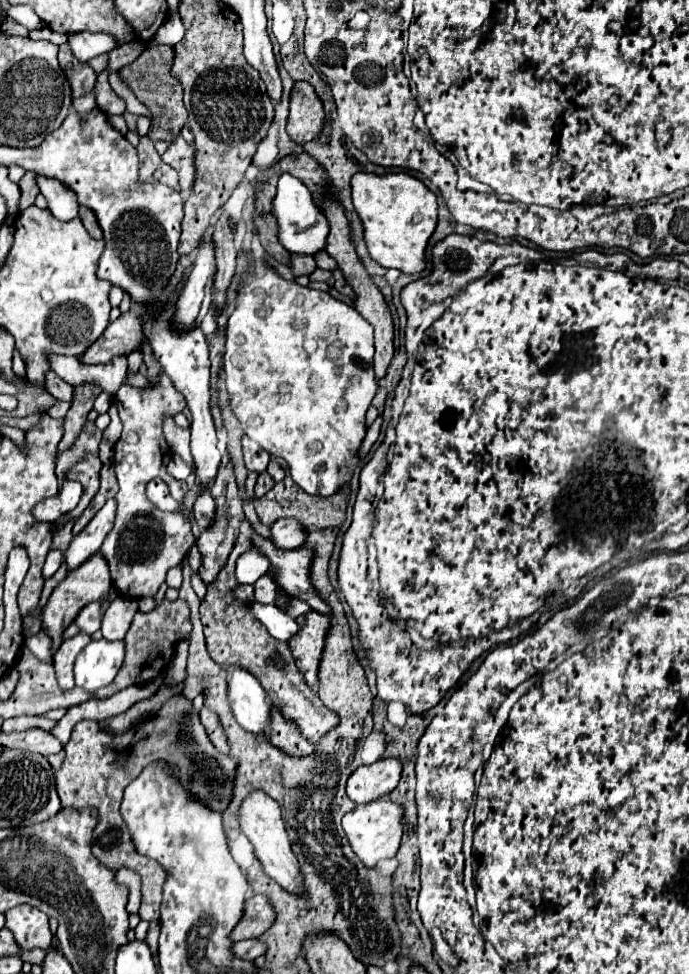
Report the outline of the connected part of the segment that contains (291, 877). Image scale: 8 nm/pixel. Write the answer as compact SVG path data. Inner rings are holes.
M255 790L243 800L241 812L239 812L239 822L241 822L241 832L253 844L255 854L257 854L265 874L269 878L273 878L283 890L287 890L291 894L305 894L303 878L299 872L299 862L297 862L295 854L291 852L291 842L287 838L287 830L281 820L279 804L273 798L269 798L267 794L263 794L261 790Z

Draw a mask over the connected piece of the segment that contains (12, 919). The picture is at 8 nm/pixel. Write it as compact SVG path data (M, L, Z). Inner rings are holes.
M17 906L15 910L7 912L5 918L5 926L13 932L15 942L21 950L47 950L51 946L53 934L47 924L49 918L41 910L35 910L33 906Z

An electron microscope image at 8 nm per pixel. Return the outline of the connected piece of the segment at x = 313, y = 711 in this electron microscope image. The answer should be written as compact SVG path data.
M241 532L231 550L227 566L219 572L219 578L211 586L207 586L207 596L201 602L201 622L203 622L207 652L219 666L239 666L249 670L265 688L273 706L281 710L283 718L287 722L295 722L299 732L311 744L319 744L319 740L339 724L337 714L325 708L325 704L319 700L315 690L307 686L303 674L295 666L295 658L289 650L289 644L275 640L267 632L267 628L253 616L251 606L233 596L235 588L239 586L235 578L235 560L239 558L239 554L243 554L249 548L253 548L253 542L249 540L247 532Z

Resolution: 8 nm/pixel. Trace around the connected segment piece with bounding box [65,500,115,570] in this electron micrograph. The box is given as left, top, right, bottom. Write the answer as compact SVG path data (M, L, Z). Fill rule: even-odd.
M107 500L107 504L95 514L93 522L89 522L89 526L83 528L65 550L67 570L79 568L83 562L87 562L93 554L99 552L99 546L103 544L107 530L111 530L113 520L115 520L115 500Z

